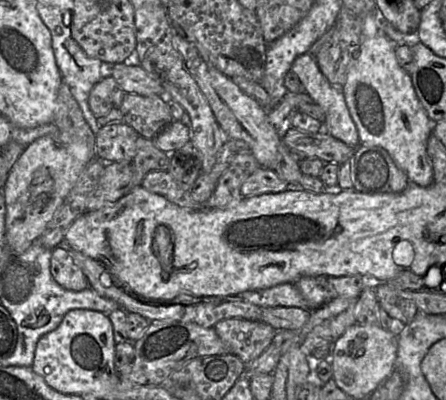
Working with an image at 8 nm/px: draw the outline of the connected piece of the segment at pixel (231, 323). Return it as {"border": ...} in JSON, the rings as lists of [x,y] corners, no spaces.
{"border":[[[222,319],[213,326],[217,335],[245,364],[258,358],[271,344],[277,330],[263,321]]]}

